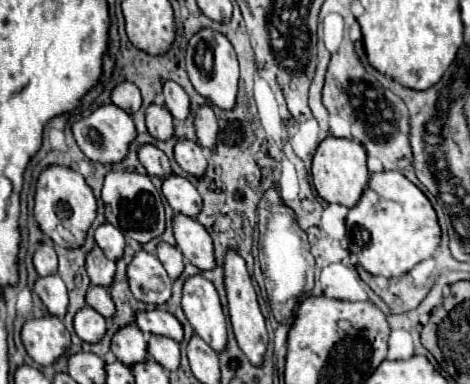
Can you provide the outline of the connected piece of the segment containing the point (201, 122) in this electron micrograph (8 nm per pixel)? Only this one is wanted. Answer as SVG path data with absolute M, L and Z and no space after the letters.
M201 106L195 114L195 128L197 128L197 142L203 148L215 150L217 146L217 118L209 106Z

